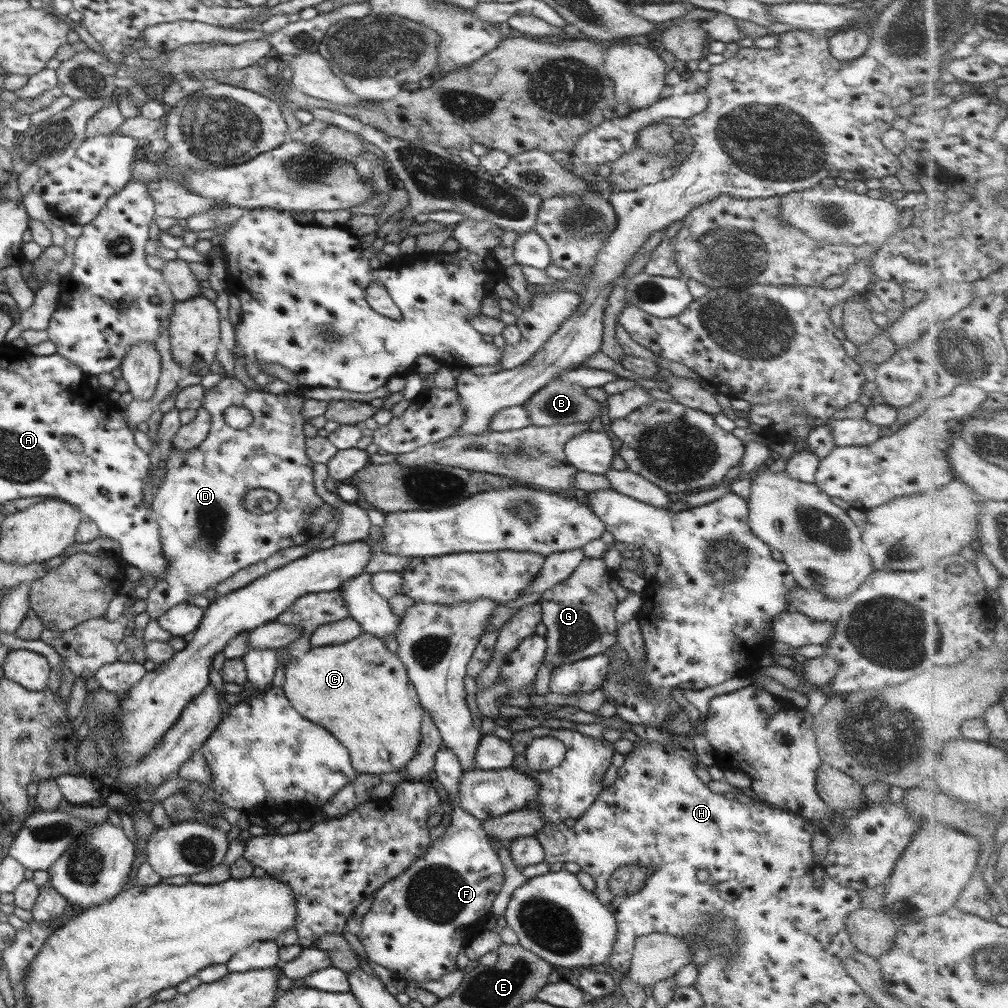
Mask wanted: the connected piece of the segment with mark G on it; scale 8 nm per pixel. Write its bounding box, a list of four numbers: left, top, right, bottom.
[540,557,618,670]

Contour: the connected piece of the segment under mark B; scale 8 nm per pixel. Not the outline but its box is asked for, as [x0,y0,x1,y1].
[524,379,600,426]

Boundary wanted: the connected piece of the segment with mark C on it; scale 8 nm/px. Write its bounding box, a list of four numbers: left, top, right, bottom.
[282,631,422,775]

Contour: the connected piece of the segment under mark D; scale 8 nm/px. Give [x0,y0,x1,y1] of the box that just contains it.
[143,375,333,620]

